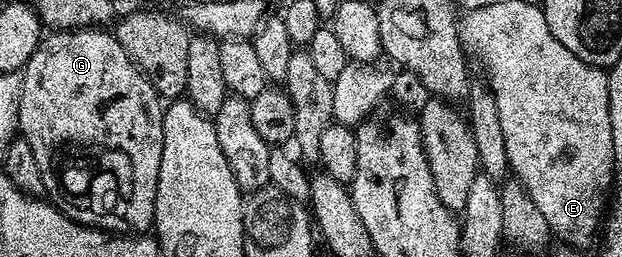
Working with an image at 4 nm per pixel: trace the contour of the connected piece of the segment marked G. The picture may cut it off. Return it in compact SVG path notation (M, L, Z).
M81 27L70 31L58 31L41 38L39 47L30 57L30 61L22 68L22 101L18 109L20 118L19 134L30 141L30 149L34 149L34 157L38 161L38 169L42 169L42 181L47 198L53 207L58 208L66 217L70 217L82 227L99 227L109 233L128 233L140 237L153 230L156 222L156 194L158 193L158 169L162 165L162 121L164 107L154 85L141 73L135 61L128 56L126 49L117 41L115 34L108 29Z

